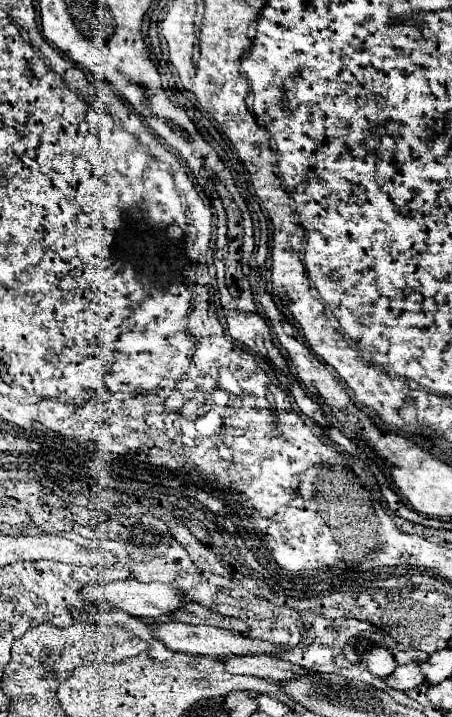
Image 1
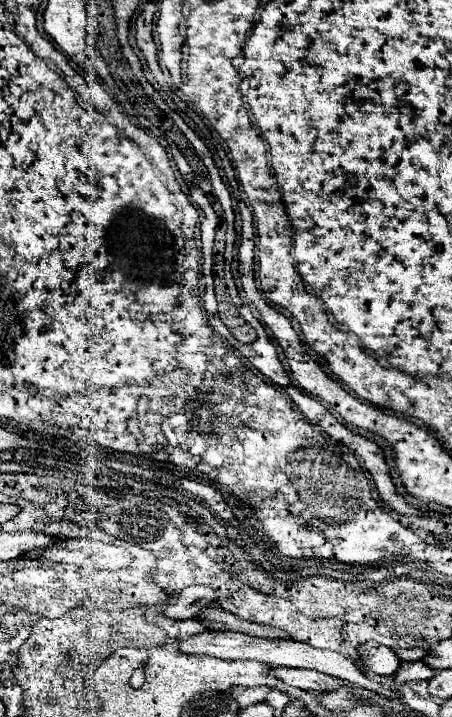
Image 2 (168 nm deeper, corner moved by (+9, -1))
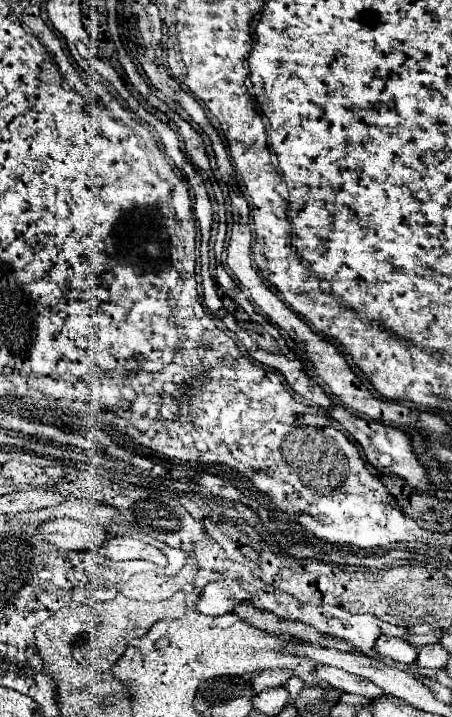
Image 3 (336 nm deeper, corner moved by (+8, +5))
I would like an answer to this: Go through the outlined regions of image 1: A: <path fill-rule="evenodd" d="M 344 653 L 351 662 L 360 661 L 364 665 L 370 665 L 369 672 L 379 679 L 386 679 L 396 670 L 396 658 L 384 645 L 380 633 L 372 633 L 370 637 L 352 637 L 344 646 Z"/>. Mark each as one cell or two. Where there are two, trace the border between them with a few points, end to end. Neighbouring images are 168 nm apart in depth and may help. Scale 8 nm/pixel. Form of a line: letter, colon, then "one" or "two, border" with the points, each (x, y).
A: one

